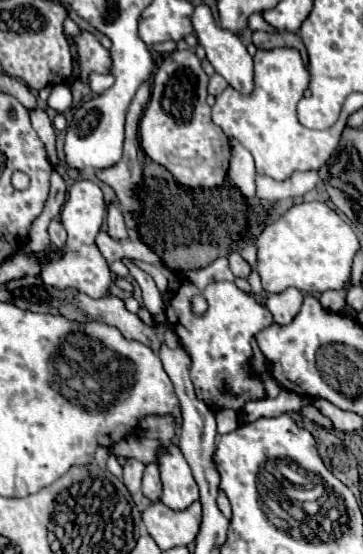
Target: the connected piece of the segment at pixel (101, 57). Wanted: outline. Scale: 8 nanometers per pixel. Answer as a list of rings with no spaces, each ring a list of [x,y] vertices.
[[[82,32],[74,38],[78,60],[80,60],[80,78],[88,82],[90,72],[102,72],[108,74],[108,50],[102,48],[102,44],[90,34]]]

